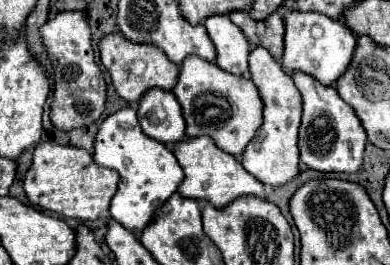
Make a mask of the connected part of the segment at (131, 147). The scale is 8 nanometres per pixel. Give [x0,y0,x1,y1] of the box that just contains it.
[92,107,184,231]

